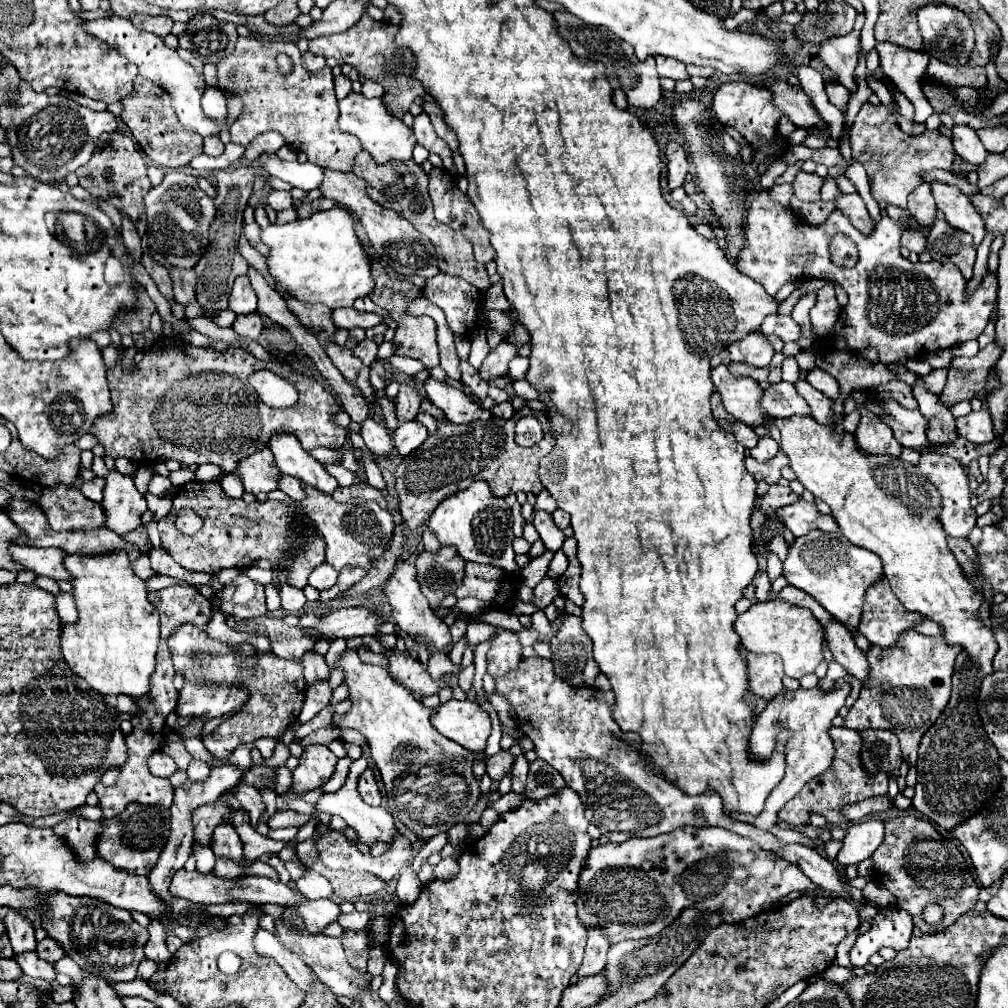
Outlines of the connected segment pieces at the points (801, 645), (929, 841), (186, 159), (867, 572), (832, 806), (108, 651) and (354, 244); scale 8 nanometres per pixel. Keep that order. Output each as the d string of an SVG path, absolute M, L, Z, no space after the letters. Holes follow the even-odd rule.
M757 602L747 612L739 614L735 620L735 632L741 638L741 644L751 654L779 654L785 666L785 674L791 678L801 678L817 668L817 664L823 660L823 632L819 626L819 620L813 616L811 610L783 602ZM769 634L769 636L765 636Z
M897 816L897 818L887 820L885 822L885 840L873 852L871 858L873 858L873 868L877 868L877 870L873 870L874 881L889 890L897 898L897 906L907 910L915 918L915 924L919 926L923 934L943 932L959 916L963 916L965 912L969 912L977 904L979 886L975 884L975 880L973 880L973 876L971 876L971 872L967 868L967 862L965 862L961 850L957 848L957 844L951 838L945 838L929 820L923 820L923 818L917 818L917 816ZM928 894L929 902L941 904L943 910L945 910L945 918L943 918L943 922L939 926L929 926L922 918L923 906L928 903Z
M137 76L137 80L133 82L131 96L123 98L121 104L123 104L121 120L131 130L133 138L139 142L143 152L153 160L153 164L165 168L181 168L187 166L195 156L203 154L203 138L197 136L197 132L183 128L175 120L175 112L171 108L169 96L157 84Z
M813 530L807 536L797 538L789 548L789 554L783 562L783 576L791 586L811 594L847 628L853 628L861 618L865 590L881 576L881 560L873 552L849 544L841 532Z
M833 728L833 742L835 742L835 758L829 772L817 776L815 780L807 782L803 789L781 808L777 814L781 822L797 828L807 826L811 814L821 814L827 818L829 824L847 824L849 820L843 816L843 808L857 804L867 798L877 798L887 794L887 776L885 772L877 772L877 776L869 776L861 764L861 736L851 728Z
M127 552L67 554L63 564L65 570L69 570L71 574L73 600L79 612L77 622L61 626L61 654L69 664L69 670L101 694L127 694L131 698L147 694L149 676L155 670L155 654L159 644L159 616L157 608L153 608L147 600L145 582L131 572Z
M335 206L331 210L315 212L309 218L299 218L289 224L271 224L261 232L261 240L269 246L267 266L271 276L279 282L279 286L295 296L303 304L325 304L329 308L353 306L353 302L361 296L367 296L373 288L373 278L369 270L369 258L365 248L361 246L355 232L355 218L349 210Z

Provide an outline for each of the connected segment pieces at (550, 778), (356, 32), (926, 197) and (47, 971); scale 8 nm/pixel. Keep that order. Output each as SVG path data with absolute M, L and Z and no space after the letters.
M535 760L529 764L529 776L527 776L523 796L537 800L537 798L545 798L545 796L561 790L563 786L565 786L565 782L555 768L549 768L549 764L545 764L545 760Z
M363 14L361 20L353 28L349 28L347 32L339 32L339 34L321 36L321 38L311 40L309 52L315 56L335 58L337 62L349 64L365 80L379 82L385 88L385 94L381 96L381 100L391 116L403 118L409 112L415 98L425 98L425 88L421 88L417 78L413 78L413 68L417 66L413 60L413 52L409 52L409 48L397 48L395 30L385 20L377 22L377 20L369 18L367 14Z
M919 184L909 194L909 212L923 224L935 224L937 208L935 208L935 200L931 196L929 184Z
M31 950L31 952L23 952L23 956L13 956L13 958L15 958L15 962L21 966L23 974L33 976L33 978L43 978L43 980L47 980L47 982L55 980L53 966L51 966L49 962L41 960L41 958L37 956L35 950Z

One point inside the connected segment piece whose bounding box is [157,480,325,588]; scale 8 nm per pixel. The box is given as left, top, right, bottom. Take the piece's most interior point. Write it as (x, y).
(250, 531)

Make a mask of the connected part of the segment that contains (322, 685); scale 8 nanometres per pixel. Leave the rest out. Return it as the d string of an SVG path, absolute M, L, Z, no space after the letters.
M319 682L317 686L313 684L311 688L307 688L307 698L305 698L305 704L303 704L299 722L305 724L305 722L311 720L317 712L321 712L321 710L329 704L331 694L333 694L333 690L329 688L327 682Z

